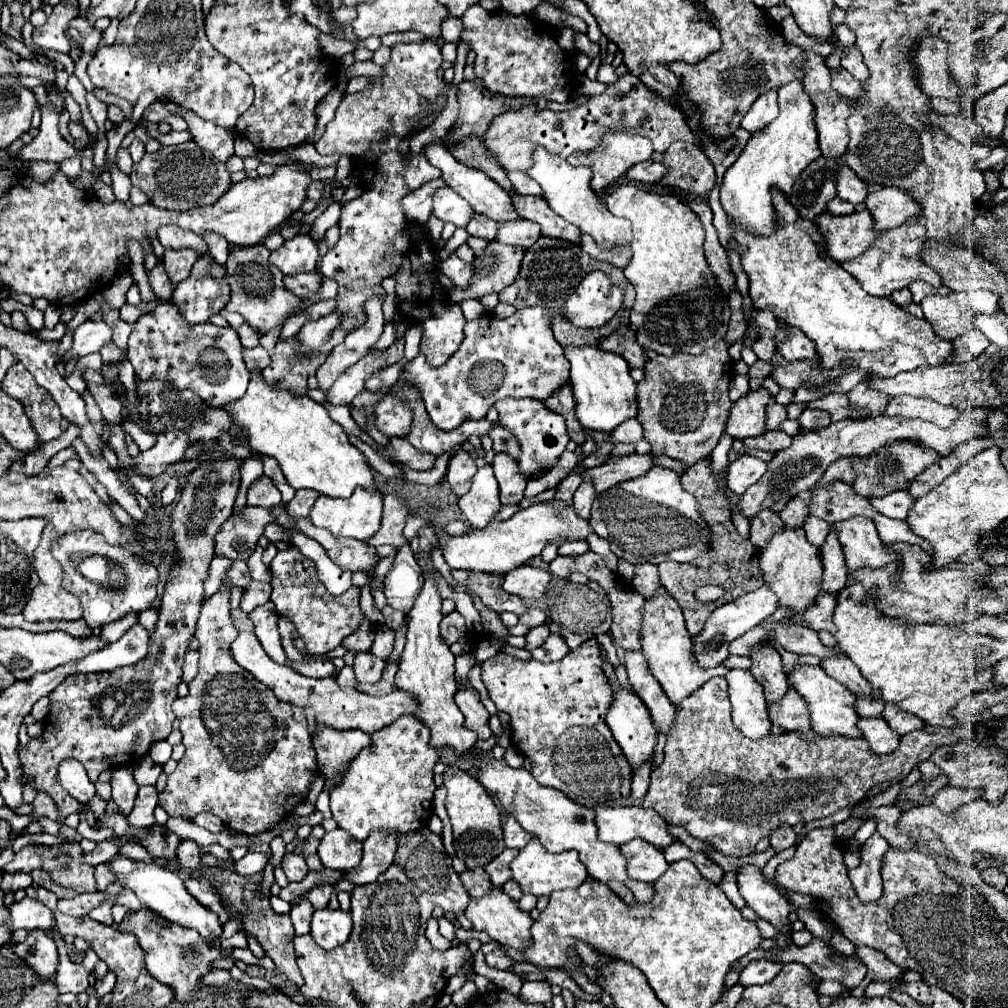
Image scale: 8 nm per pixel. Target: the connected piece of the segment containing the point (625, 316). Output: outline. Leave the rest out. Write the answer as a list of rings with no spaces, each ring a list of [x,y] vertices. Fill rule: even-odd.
[[[541,236],[535,246],[537,248],[531,248],[531,250],[525,252],[525,258],[523,258],[523,264],[521,264],[521,274],[519,274],[517,282],[513,286],[509,286],[509,288],[499,292],[499,302],[511,304],[515,308],[535,306],[535,304],[545,304],[545,306],[561,308],[565,304],[565,300],[571,296],[571,292],[575,290],[577,282],[583,280],[585,274],[589,274],[591,270],[601,270],[601,272],[605,272],[615,282],[615,286],[623,288],[623,292],[625,292],[625,310],[619,310],[619,324],[629,326],[629,312],[631,312],[631,306],[633,306],[635,292],[633,292],[633,288],[629,290],[629,282],[623,276],[623,270],[591,258],[589,254],[585,254],[581,250],[581,246],[565,242],[565,240]],[[567,286],[569,286],[569,294],[567,294]]]

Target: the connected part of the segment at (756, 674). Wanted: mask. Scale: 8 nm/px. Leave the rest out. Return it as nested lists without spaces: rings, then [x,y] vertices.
[[[763,646],[763,650],[755,650],[755,654],[749,654],[749,658],[753,662],[749,672],[763,686],[767,704],[773,704],[783,698],[789,688],[789,682],[783,674],[779,652],[771,650],[771,646]]]

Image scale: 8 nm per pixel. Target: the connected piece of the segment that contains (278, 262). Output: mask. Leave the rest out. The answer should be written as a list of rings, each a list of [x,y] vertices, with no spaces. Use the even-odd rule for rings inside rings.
[[[303,234],[287,240],[279,250],[273,250],[269,256],[269,262],[277,266],[285,276],[311,272],[315,270],[317,260],[319,260],[317,244],[309,236],[303,236]]]

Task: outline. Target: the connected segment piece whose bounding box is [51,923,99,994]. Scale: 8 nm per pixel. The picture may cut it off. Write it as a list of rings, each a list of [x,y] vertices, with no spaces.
[[[56,923],[51,928],[55,932],[53,940],[57,946],[59,952],[59,966],[55,975],[55,986],[61,994],[65,992],[73,992],[73,994],[79,994],[79,992],[85,992],[89,982],[87,982],[87,976],[89,972],[95,968],[95,964],[99,962],[99,956],[89,950],[83,964],[74,964],[68,962],[67,955],[64,953],[64,939],[59,933]]]

